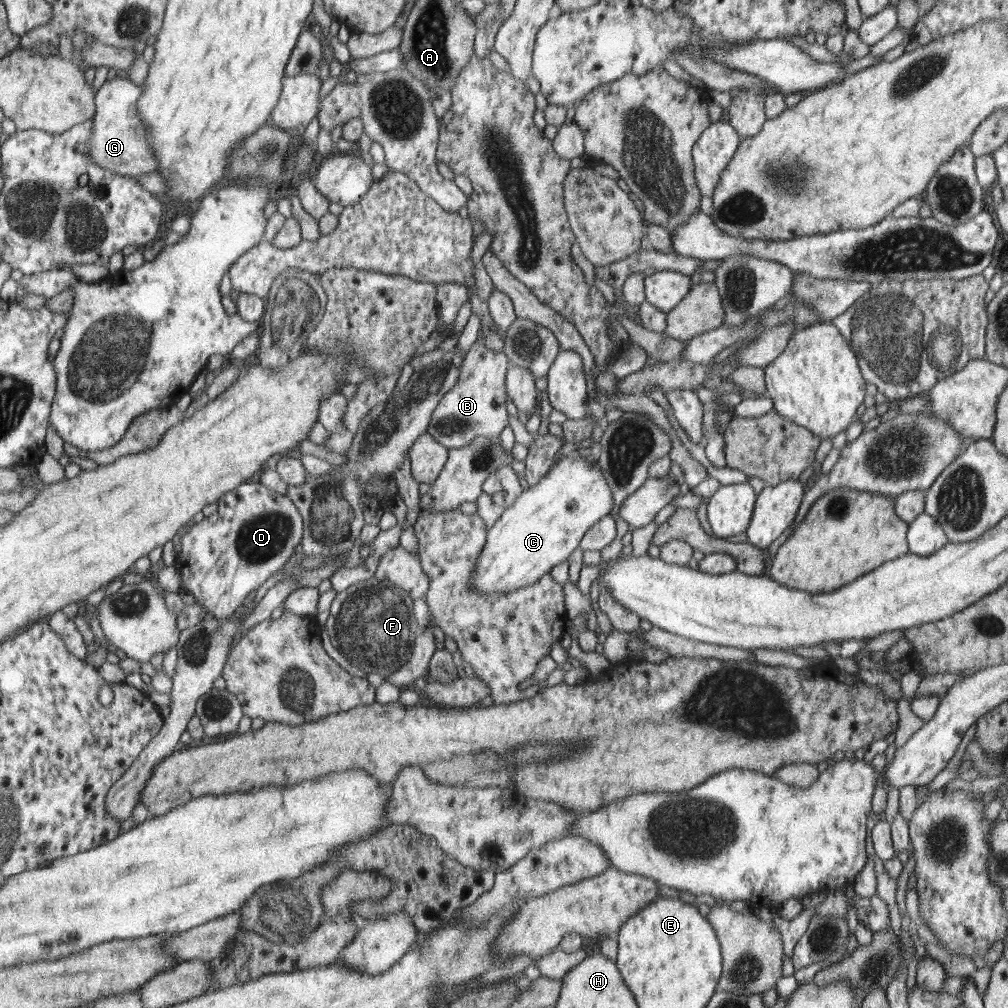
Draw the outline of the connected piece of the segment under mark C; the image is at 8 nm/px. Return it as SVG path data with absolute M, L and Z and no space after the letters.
M573 453L564 457L540 483L525 487L503 516L487 530L472 589L482 593L510 593L539 582L580 546L584 535L614 508L612 490L597 463Z

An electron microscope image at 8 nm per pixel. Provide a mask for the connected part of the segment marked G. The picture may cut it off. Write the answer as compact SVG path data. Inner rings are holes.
M126 77L109 79L96 91L95 134L92 134L91 142L84 143L84 150L92 154L96 164L122 176L137 177L158 170L156 152L152 152L152 144L148 142L148 128L140 118L142 93L144 86L134 84Z

